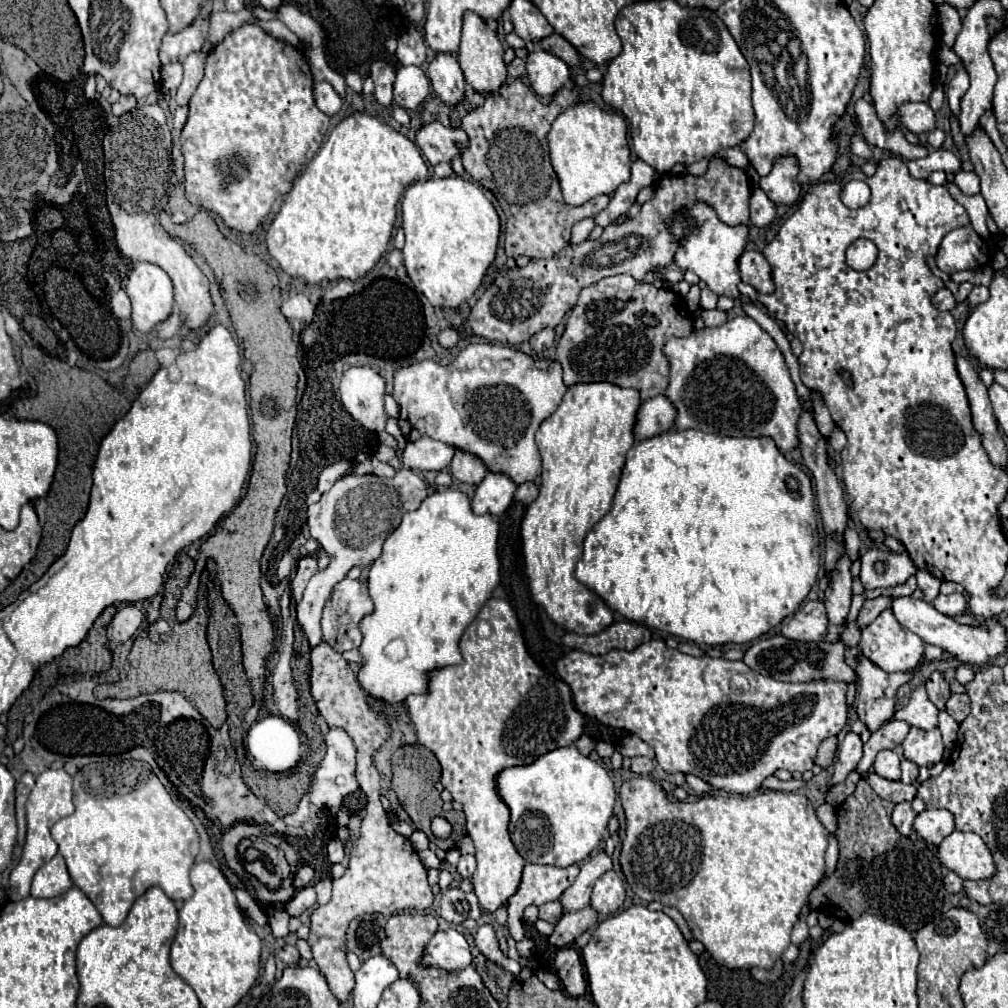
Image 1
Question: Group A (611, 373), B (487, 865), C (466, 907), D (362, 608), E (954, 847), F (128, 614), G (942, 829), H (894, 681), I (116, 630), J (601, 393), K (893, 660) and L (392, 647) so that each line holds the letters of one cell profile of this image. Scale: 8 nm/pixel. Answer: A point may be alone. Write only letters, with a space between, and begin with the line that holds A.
A
B
C
D
E
F I
G
H
J
K
L

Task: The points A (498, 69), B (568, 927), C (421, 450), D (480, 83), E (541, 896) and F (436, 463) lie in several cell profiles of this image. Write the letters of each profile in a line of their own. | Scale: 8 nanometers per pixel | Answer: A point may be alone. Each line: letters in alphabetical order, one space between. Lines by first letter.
A D
B
C F
E

